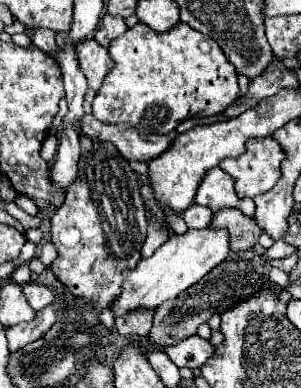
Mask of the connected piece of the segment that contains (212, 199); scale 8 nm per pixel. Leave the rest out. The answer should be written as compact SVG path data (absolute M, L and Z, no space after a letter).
M213 168L205 174L203 182L199 184L195 202L201 206L219 212L223 208L237 208L248 217L254 217L255 204L252 199L239 199L233 188L233 178L225 174L221 168Z

